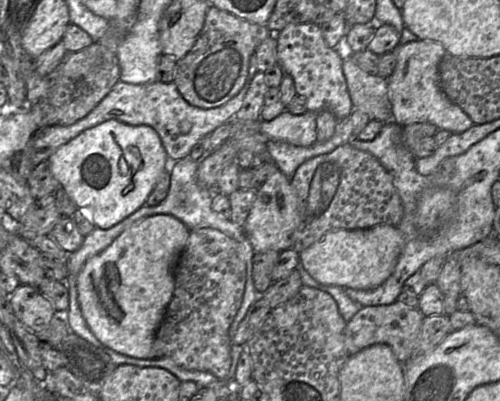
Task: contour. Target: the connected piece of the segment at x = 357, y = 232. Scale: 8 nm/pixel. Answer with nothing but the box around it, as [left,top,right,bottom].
[299,224,404,290]

